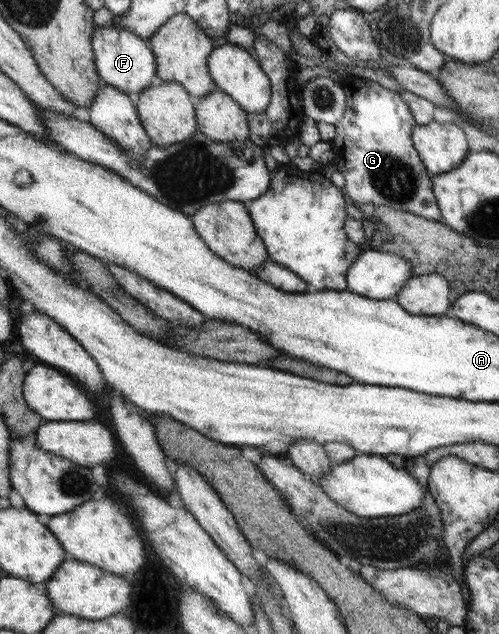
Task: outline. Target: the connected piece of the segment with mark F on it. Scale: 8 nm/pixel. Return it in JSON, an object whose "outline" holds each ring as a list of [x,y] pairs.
{"outline":[[[112,22],[97,26],[92,33],[97,73],[102,82],[126,94],[140,93],[156,82],[157,59],[153,49],[149,47],[148,40],[142,40],[131,30],[126,30],[120,24]]]}

